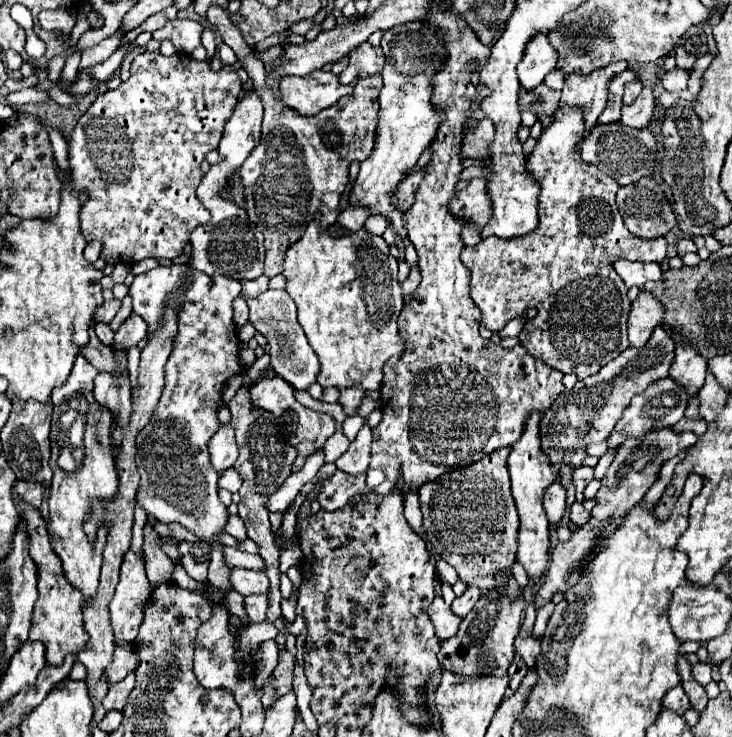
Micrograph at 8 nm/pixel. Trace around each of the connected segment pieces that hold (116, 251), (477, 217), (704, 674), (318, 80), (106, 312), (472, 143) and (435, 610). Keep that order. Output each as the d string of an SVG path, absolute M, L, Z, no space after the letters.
M159 51L155 53L141 53L133 59L131 65L131 77L121 83L117 89L113 91L105 91L103 95L99 95L95 99L95 103L87 109L87 113L77 121L71 137L69 137L69 163L71 163L71 177L73 177L73 185L77 187L77 191L87 193L89 199L83 203L79 219L81 219L81 233L85 237L85 241L99 241L101 247L101 259L107 265L115 265L115 263L137 263L145 257L155 257L155 259L177 259L179 255L183 255L185 245L189 243L189 235L195 227L203 225L209 221L211 213L205 209L205 205L199 201L197 197L197 187L201 183L201 163L205 159L205 155L215 149L221 141L221 133L223 133L223 123L229 119L235 108L235 101L241 93L241 79L235 71L235 67L231 65L223 65L219 71L213 71L209 61L197 61L185 53L173 53L171 57L161 55Z
M471 179L461 189L457 189L455 197L449 201L449 211L455 217L483 229L485 221L489 221L489 213L493 213L491 203L487 179Z
M697 663L693 665L693 677L701 683L701 685L707 685L711 681L711 667L707 663Z
M317 69L305 77L283 77L279 85L279 97L287 107L301 115L317 115L319 111L337 103L343 95L349 95L353 87L355 81L343 85L339 75Z
M117 299L105 301L105 303L97 309L97 313L95 313L95 321L105 321L105 323L109 323L109 321L115 317L115 313L117 313L119 307L121 307L121 301L117 301Z
M489 119L483 121L473 121L473 125L465 133L463 141L463 157L473 157L473 159L487 159L489 157L489 145L493 143L495 129Z
M437 595L435 601L431 603L431 609L429 609L429 617L435 625L435 633L439 637L439 641L445 641L449 637L453 637L459 629L459 623L461 623L461 617L457 617L451 607L445 605L443 597Z

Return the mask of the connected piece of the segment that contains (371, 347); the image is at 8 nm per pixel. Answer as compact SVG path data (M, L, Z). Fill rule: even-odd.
M315 217L307 225L303 237L287 249L283 275L287 277L287 293L297 303L299 323L309 339L309 345L321 361L321 373L317 381L323 387L341 387L339 403L343 405L347 415L355 415L365 389L381 387L383 365L393 355L401 355L405 349L403 339L397 331L397 317L403 309L403 295L397 279L397 259L391 257L387 241L381 235L369 235L365 227L357 231L347 231L339 227L339 235L331 235L329 229L321 229L319 225L319 217ZM359 301L361 309L355 315L353 305L357 305Z

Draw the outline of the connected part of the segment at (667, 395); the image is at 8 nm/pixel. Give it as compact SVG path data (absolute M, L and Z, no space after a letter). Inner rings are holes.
M665 377L665 379L659 379L659 381L651 383L641 395L635 395L631 399L631 403L625 409L621 421L617 423L615 431L607 439L609 441L609 449L619 447L627 437L641 437L647 431L675 425L683 417L687 401L689 401L689 393L685 393L685 389L681 389L681 385L677 385L675 381L671 381L671 377Z

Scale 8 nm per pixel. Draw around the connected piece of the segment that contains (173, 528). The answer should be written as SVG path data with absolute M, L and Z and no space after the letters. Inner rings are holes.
M157 523L155 525L155 531L159 535L173 535L179 541L198 541L199 538L190 531L187 531L179 523L163 524Z

